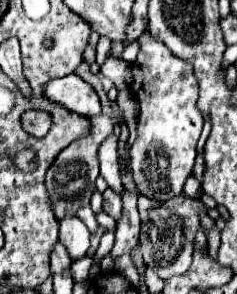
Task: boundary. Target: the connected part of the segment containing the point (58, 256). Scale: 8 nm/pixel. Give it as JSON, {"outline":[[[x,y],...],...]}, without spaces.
{"outline":[[[56,242],[54,248],[52,248],[52,252],[50,252],[50,268],[52,268],[52,272],[68,270],[70,264],[72,264],[72,260],[70,260],[66,248],[60,242]]]}

